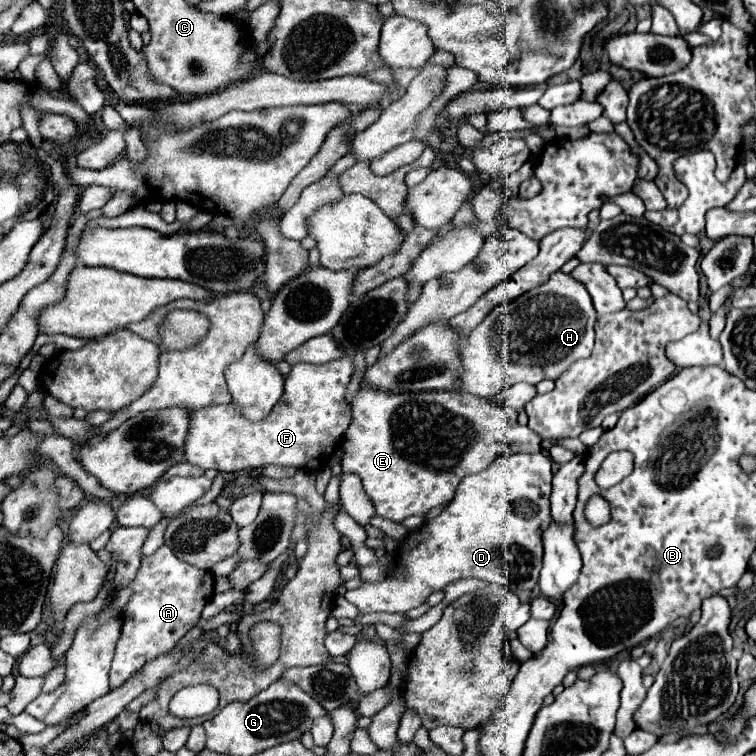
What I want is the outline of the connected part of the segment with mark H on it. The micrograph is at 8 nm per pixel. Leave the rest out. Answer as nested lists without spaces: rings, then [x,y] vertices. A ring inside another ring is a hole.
[[[560,270],[554,272],[548,282],[540,284],[532,292],[526,292],[524,296],[518,296],[512,302],[504,302],[496,306],[470,332],[468,346],[462,350],[464,376],[462,376],[460,390],[470,392],[480,398],[490,398],[518,382],[538,384],[544,378],[556,380],[572,362],[590,356],[592,346],[594,346],[594,322],[596,322],[596,310],[592,306],[586,286],[574,280],[570,274],[562,274]]]

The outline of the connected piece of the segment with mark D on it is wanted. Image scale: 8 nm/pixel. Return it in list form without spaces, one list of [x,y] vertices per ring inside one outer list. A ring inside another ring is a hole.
[[[510,454],[498,456],[486,470],[464,478],[456,490],[454,500],[442,510],[440,516],[426,522],[422,528],[410,532],[394,562],[404,568],[402,578],[386,576],[378,582],[364,582],[356,590],[348,590],[344,598],[352,602],[360,616],[372,612],[392,612],[406,614],[426,602],[432,592],[444,590],[448,584],[462,578],[480,578],[494,584],[514,586],[514,592],[532,590],[538,584],[538,574],[542,568],[542,540],[540,532],[550,524],[550,482],[552,482],[552,460],[544,454]]]

